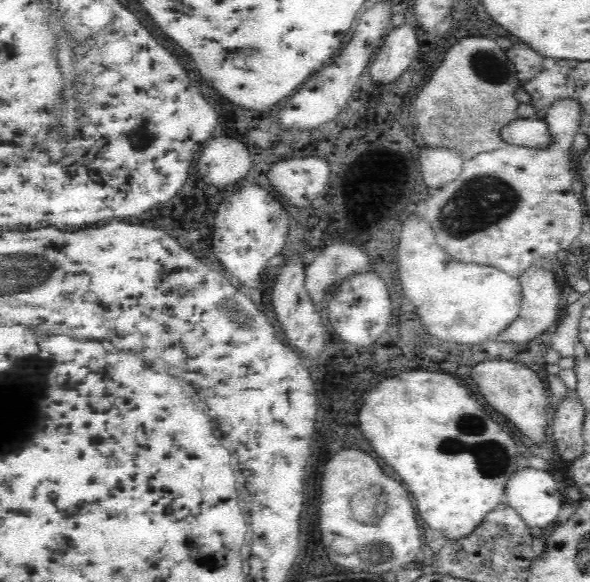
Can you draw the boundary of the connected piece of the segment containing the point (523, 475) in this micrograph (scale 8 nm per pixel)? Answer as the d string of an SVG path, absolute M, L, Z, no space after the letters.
M522 468L514 472L514 476L508 480L505 494L507 503L518 511L530 527L539 526L542 529L557 520L560 509L567 502L560 493L561 488L557 478L550 472L536 468Z

